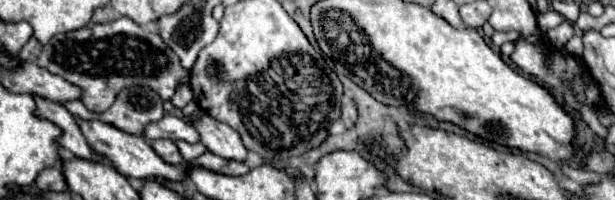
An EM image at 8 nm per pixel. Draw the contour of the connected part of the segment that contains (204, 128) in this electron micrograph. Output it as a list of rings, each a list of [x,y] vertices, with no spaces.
[[[198,108],[198,118],[190,120],[190,124],[198,130],[200,142],[216,156],[228,158],[228,160],[246,160],[246,146],[242,144],[236,130],[232,130],[228,124],[222,124],[214,120],[210,114],[206,114],[202,108]]]

